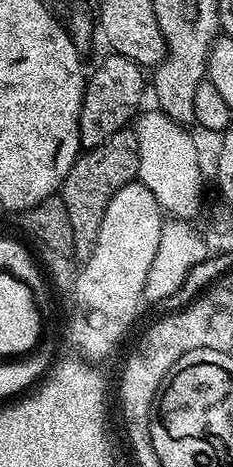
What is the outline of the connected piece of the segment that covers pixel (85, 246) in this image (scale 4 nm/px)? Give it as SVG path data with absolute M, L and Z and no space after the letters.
M133 128L116 131L100 147L85 150L75 161L64 179L60 194L68 207L69 221L72 222L75 247L73 256L85 259L94 253L96 237L100 235L100 223L104 223L104 211L112 203L112 195L120 191L129 181L135 180L140 167L140 151Z

